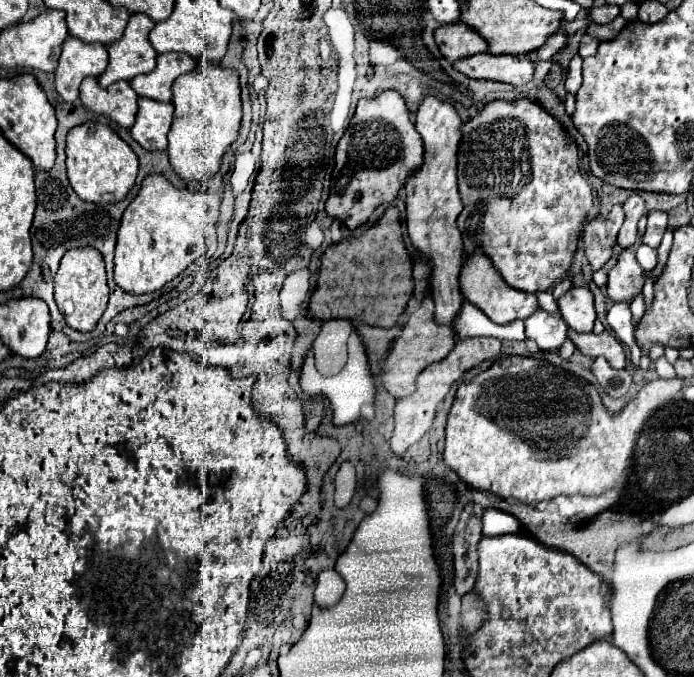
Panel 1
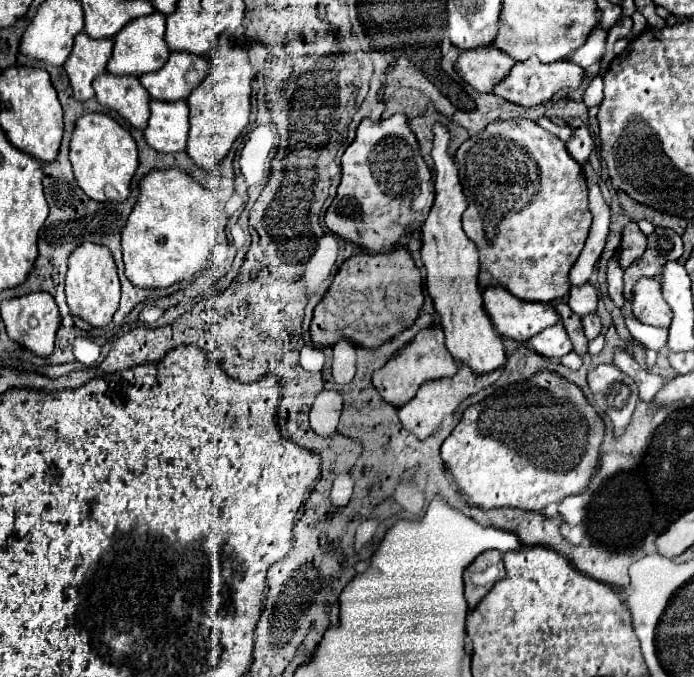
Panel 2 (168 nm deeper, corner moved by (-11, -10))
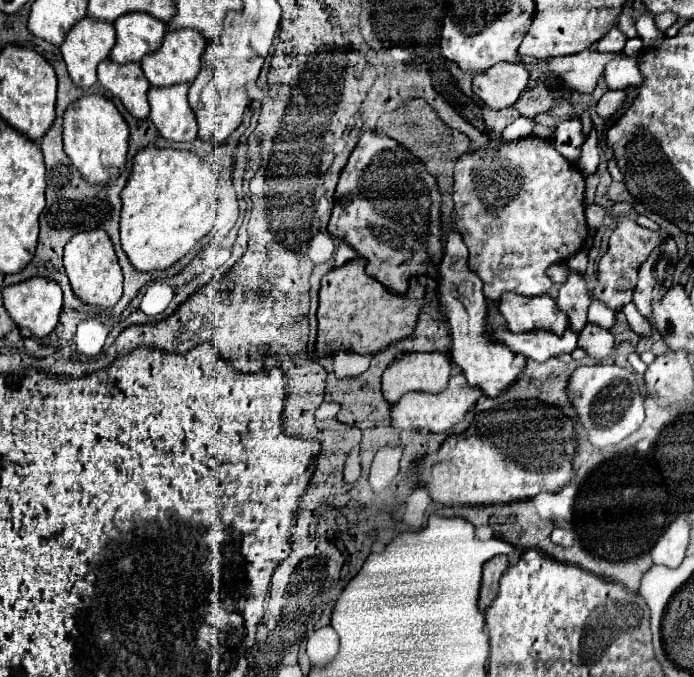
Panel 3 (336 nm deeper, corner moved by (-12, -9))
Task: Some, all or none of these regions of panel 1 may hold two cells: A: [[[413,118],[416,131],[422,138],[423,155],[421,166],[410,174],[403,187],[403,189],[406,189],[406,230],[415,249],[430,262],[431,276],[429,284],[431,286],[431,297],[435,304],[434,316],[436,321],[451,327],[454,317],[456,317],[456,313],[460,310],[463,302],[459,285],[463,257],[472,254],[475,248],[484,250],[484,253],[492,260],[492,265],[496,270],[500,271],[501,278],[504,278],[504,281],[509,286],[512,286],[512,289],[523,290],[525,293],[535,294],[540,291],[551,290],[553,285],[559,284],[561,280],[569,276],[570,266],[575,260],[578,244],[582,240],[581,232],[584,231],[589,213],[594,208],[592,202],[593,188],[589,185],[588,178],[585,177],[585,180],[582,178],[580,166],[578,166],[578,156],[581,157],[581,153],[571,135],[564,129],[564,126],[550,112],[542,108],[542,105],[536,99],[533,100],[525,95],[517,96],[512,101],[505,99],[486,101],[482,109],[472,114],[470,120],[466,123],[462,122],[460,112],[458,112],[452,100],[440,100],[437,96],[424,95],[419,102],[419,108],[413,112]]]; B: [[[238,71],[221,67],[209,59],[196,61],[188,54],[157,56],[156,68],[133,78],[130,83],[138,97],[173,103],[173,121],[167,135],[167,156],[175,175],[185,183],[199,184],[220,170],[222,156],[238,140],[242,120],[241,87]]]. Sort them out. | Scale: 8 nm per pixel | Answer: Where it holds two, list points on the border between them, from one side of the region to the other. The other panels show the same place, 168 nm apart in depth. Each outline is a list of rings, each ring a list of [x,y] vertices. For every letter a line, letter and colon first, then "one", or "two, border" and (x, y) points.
A: two, border (463, 123), (456, 162), (456, 182), (462, 208), (456, 218), (456, 224), (464, 254)
B: two, border (198, 62), (194, 69), (180, 75), (171, 84), (172, 102)

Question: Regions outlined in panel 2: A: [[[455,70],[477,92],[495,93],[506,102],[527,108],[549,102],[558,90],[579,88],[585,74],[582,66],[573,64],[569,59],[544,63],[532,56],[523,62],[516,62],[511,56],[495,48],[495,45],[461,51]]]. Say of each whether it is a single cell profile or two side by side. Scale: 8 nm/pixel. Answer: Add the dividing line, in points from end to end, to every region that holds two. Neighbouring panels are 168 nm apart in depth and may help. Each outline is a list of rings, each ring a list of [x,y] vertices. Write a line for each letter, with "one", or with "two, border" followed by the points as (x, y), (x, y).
A: two, border (516, 62), (506, 76), (493, 88), (494, 92)

